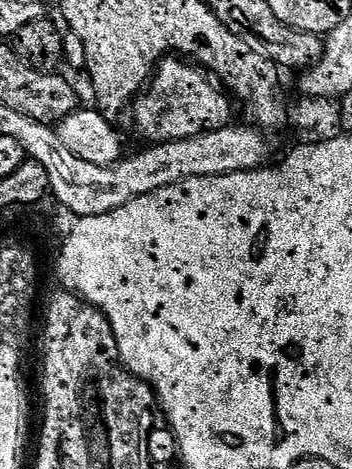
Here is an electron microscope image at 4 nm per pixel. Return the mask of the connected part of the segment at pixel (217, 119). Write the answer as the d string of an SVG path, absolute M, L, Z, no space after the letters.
M171 54L155 67L144 91L133 101L134 124L146 142L191 139L231 123L231 97L223 83L201 63Z

